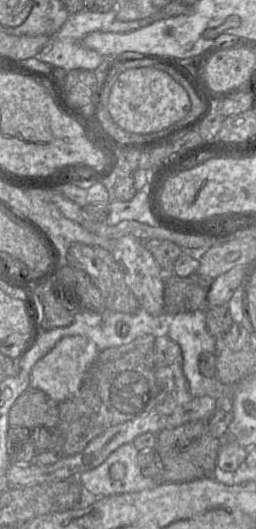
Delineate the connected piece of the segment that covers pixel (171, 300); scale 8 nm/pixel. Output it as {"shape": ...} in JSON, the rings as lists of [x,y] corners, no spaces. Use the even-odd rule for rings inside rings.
{"shape":[[[198,272],[188,277],[170,275],[164,281],[164,315],[173,317],[179,313],[208,308],[208,292],[212,281]]]}

